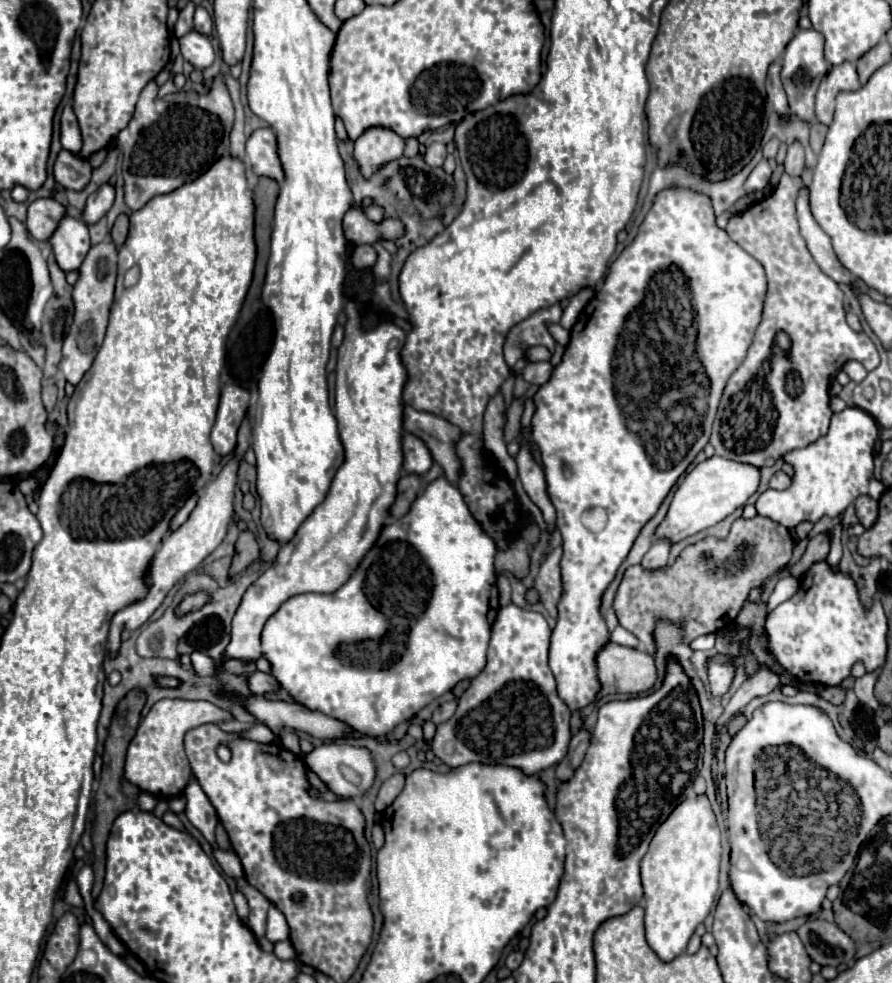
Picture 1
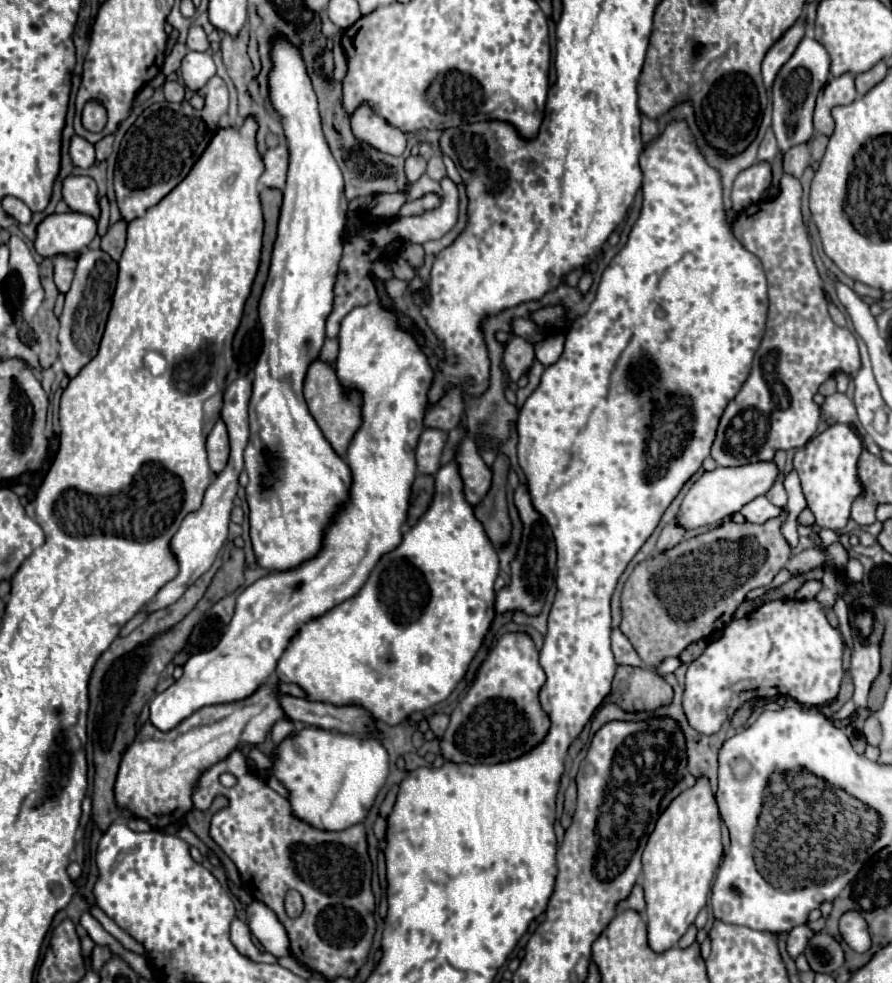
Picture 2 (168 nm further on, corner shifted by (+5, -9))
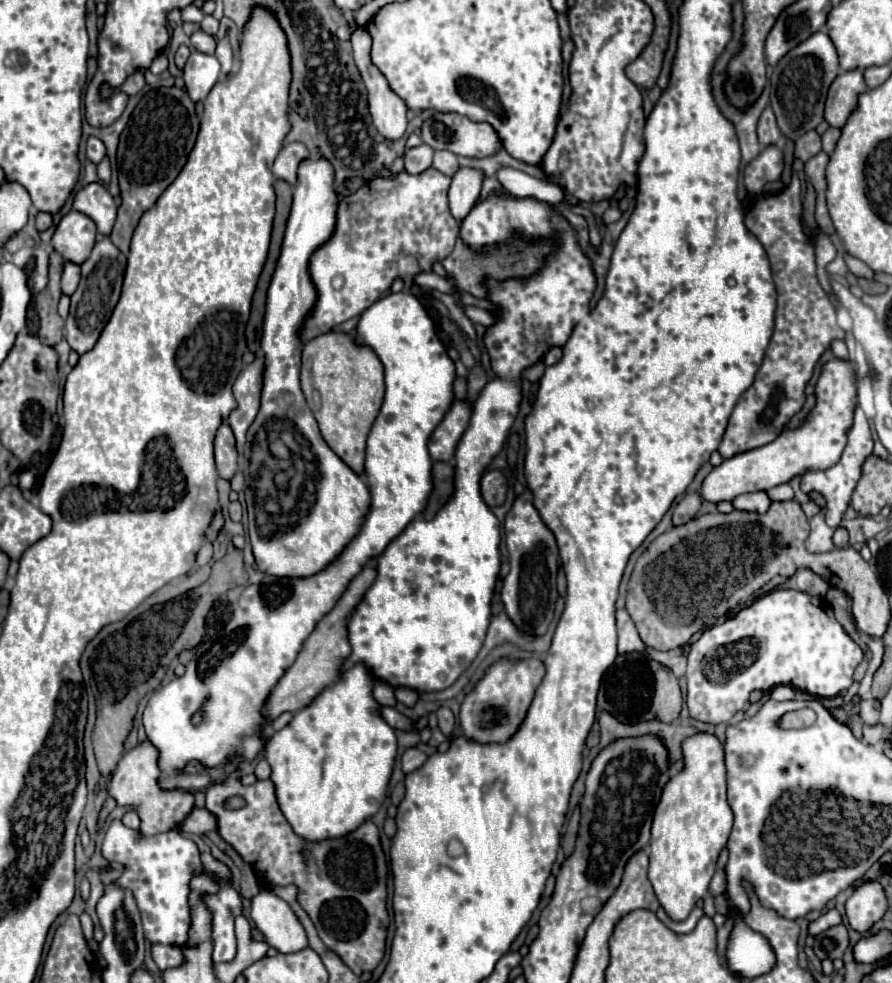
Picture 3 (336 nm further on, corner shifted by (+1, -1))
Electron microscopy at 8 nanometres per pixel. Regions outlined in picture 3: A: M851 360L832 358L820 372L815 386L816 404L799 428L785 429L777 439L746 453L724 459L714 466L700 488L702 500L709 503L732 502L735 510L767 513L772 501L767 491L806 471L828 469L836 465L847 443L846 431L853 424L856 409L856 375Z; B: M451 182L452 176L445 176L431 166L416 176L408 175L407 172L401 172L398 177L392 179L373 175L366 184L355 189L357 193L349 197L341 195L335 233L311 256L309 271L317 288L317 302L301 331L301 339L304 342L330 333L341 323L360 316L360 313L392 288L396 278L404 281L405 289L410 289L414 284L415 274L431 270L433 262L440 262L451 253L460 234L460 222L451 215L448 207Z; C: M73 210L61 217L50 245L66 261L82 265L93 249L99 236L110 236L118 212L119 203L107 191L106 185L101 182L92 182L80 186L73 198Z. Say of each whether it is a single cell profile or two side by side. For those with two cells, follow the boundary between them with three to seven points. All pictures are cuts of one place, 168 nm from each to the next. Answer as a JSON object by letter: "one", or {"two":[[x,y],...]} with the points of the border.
{"A":{"two":[[765,492],[763,490],[745,492],[737,496],[732,502]]},"B":"one","C":{"two":[[73,210],[79,210],[86,214],[94,222],[99,235]]}}

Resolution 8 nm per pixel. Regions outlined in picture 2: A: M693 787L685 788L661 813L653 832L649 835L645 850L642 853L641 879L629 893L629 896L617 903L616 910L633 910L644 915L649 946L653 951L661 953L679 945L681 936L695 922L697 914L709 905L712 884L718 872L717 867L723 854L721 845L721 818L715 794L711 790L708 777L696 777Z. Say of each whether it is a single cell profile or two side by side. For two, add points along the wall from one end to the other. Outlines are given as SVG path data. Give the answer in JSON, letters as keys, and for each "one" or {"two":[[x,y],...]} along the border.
{"A":{"two":[[640,881],[645,902],[644,915]]}}

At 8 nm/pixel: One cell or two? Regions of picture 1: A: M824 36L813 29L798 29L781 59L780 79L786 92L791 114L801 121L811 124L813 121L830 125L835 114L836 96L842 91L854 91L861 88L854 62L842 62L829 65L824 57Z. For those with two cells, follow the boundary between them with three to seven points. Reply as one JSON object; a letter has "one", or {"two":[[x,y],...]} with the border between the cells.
{"A":{"two":[[830,66],[821,78],[814,94],[815,120]]}}

